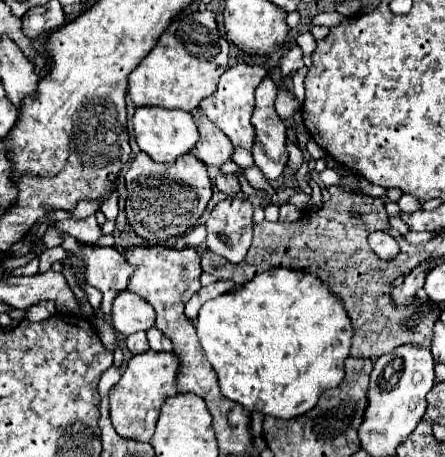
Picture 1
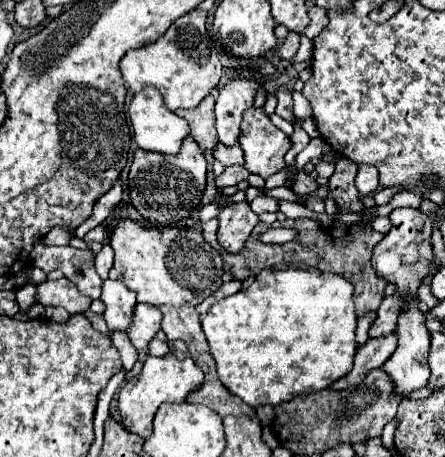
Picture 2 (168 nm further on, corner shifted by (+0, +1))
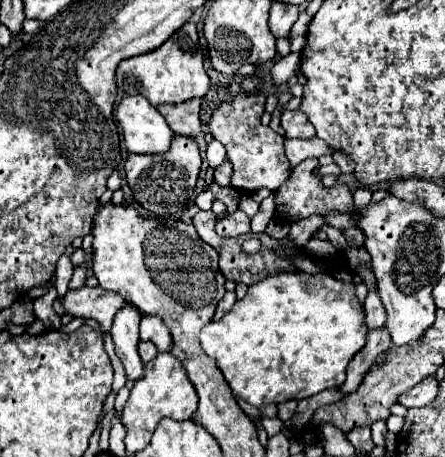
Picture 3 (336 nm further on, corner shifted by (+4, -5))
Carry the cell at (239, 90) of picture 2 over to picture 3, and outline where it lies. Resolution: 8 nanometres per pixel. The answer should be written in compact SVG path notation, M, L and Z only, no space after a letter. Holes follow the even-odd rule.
M214 139L214 141L206 147L206 159L208 159L208 165L210 165L210 167L218 167L220 163L226 161L226 149L224 149L224 145L222 145L218 139Z

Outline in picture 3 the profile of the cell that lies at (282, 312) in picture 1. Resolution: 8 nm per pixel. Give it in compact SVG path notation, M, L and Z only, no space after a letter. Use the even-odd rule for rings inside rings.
M298 271L268 275L248 287L244 299L236 301L220 321L210 321L208 327L200 331L200 343L220 367L232 395L254 407L264 407L340 387L346 379L346 365L366 343L366 331L364 311L360 311L360 303L350 285L332 275L310 275Z

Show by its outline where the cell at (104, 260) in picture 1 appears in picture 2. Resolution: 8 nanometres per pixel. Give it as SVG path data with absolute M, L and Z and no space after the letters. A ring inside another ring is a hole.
M106 279L102 283L102 301L106 305L104 319L110 331L126 331L128 321L132 321L132 309L138 303L136 293L132 293L122 279Z

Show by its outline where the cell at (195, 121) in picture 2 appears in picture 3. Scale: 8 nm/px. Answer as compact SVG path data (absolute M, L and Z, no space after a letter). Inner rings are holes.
M190 99L188 103L180 103L180 105L158 107L158 111L168 119L170 127L174 127L178 135L196 139L202 133L200 105L202 105L200 99Z

